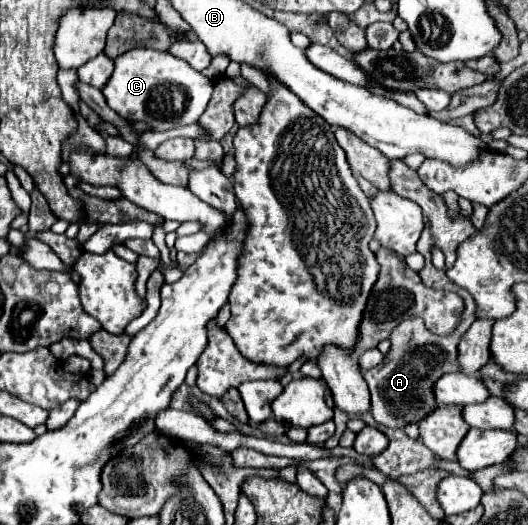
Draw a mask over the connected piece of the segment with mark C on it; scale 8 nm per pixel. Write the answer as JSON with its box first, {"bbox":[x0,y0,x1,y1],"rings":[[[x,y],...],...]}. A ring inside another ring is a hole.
{"bbox":[102,48,212,132],"rings":[[[138,48],[114,58],[114,72],[102,88],[102,94],[108,106],[122,118],[144,122],[150,126],[150,130],[164,132],[198,122],[208,106],[212,80],[170,52]]]}

